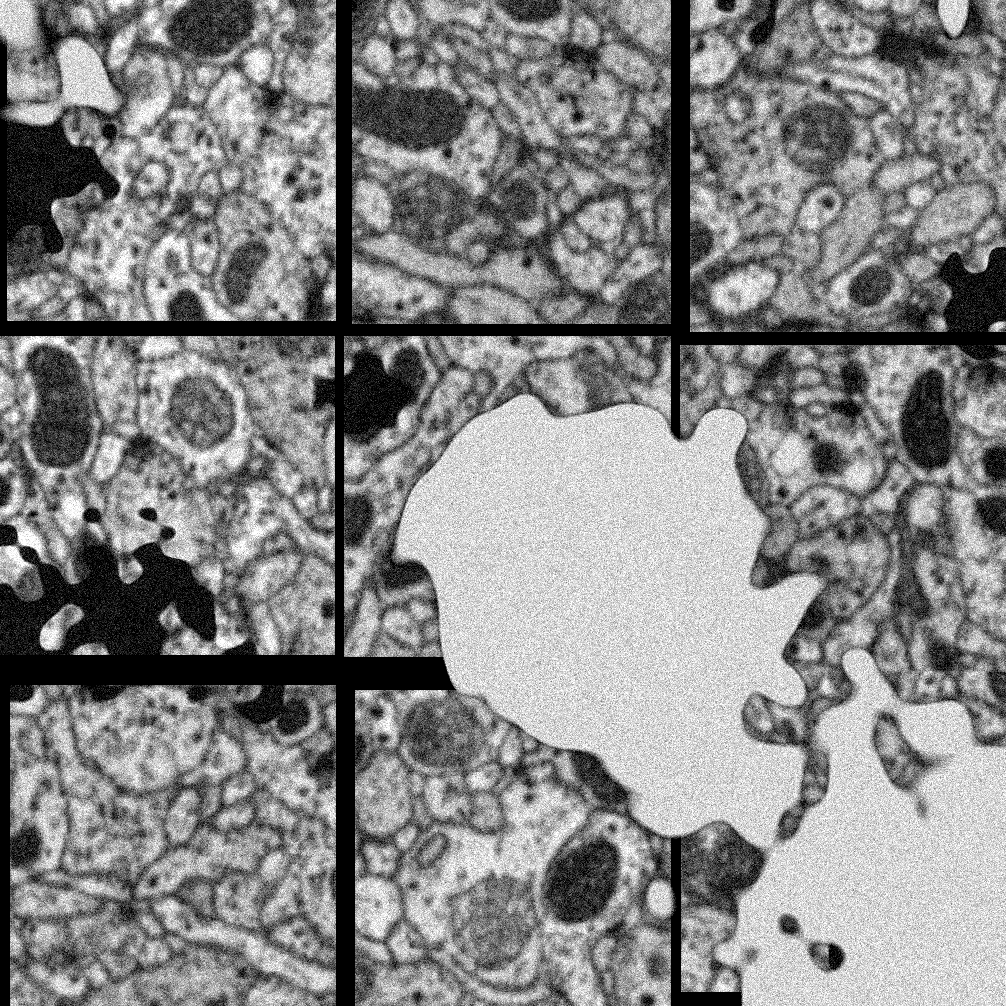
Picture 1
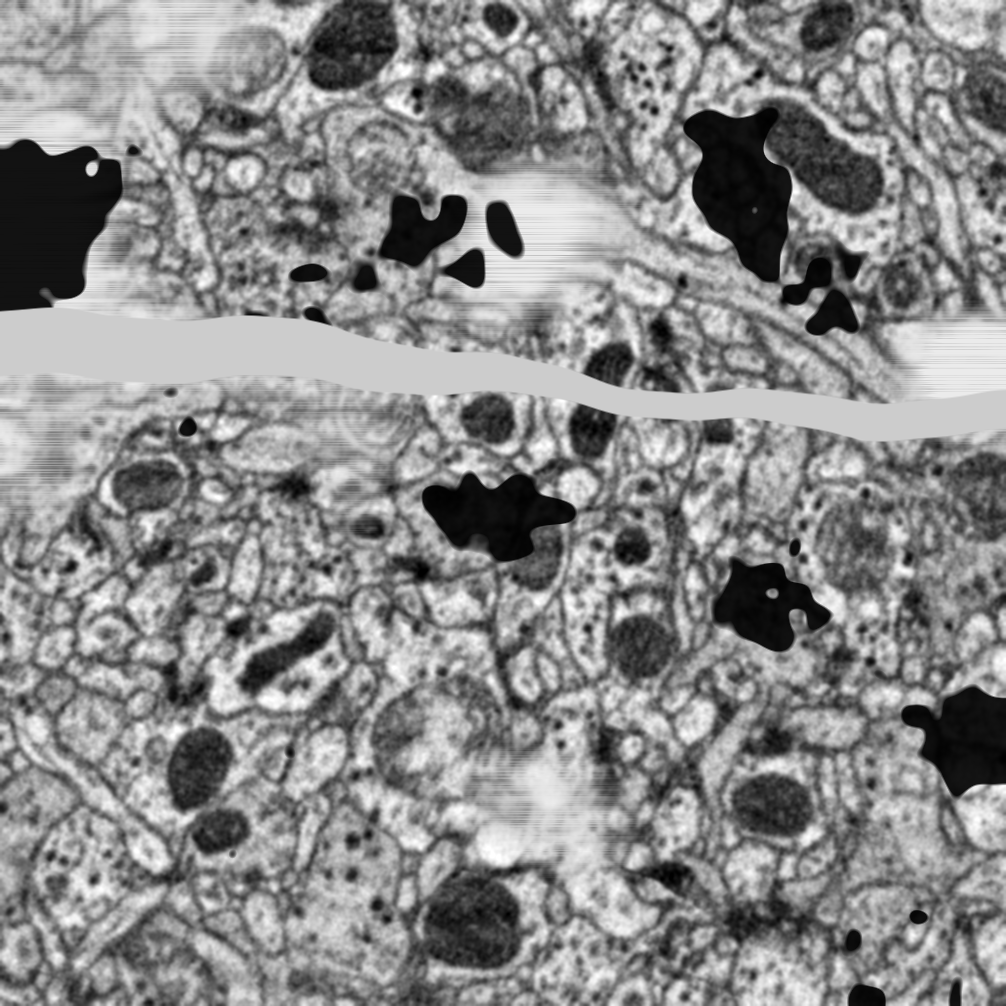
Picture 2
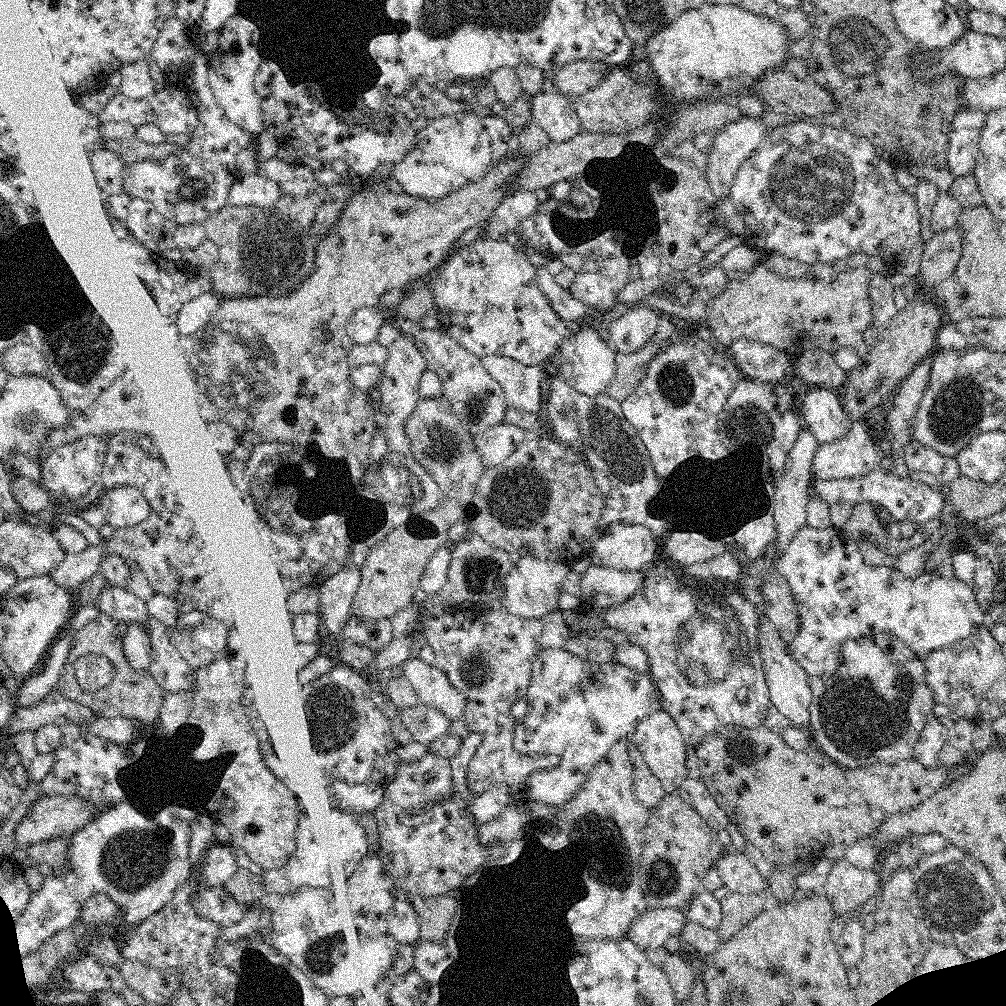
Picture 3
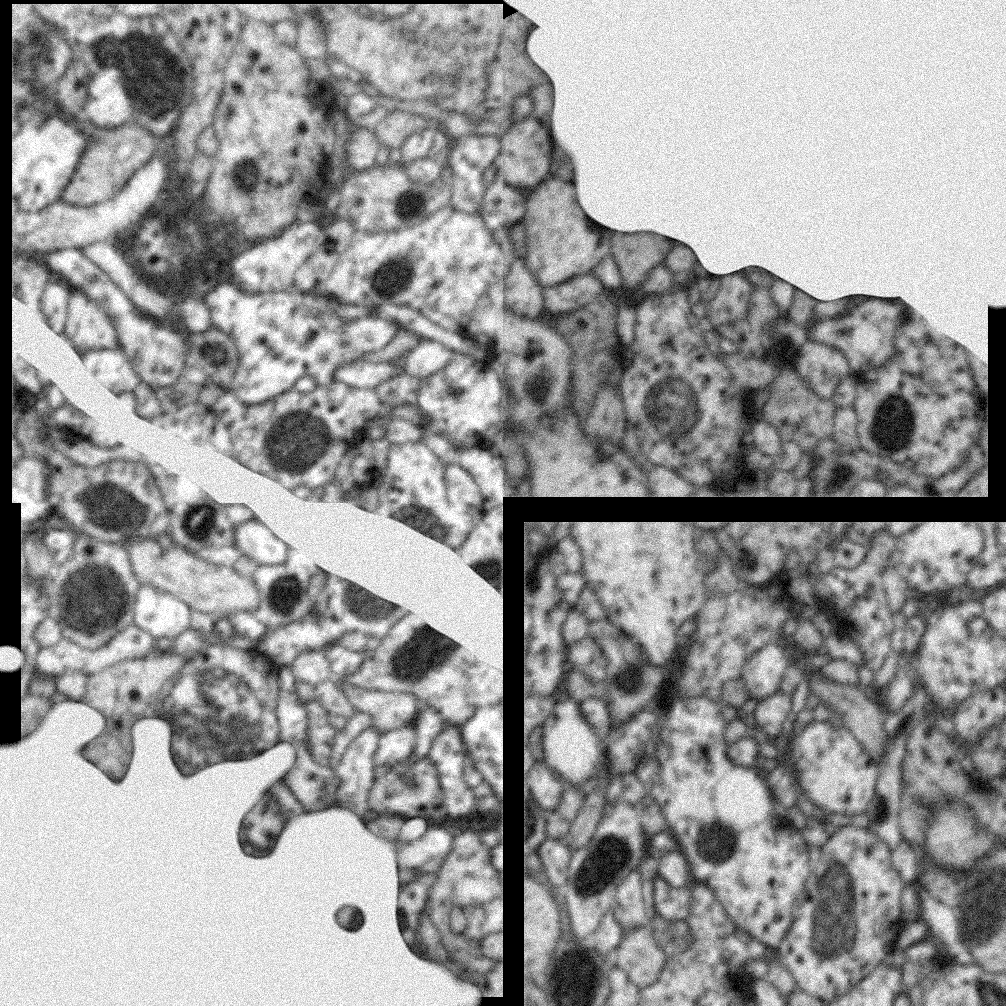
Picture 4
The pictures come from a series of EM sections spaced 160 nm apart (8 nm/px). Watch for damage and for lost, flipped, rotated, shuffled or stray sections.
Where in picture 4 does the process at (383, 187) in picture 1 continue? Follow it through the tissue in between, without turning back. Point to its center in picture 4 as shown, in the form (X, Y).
(762, 673)

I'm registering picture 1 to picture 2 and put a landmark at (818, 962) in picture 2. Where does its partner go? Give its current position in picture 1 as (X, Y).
(328, 145)

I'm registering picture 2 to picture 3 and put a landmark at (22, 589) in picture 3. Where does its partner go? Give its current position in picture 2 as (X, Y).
(122, 151)

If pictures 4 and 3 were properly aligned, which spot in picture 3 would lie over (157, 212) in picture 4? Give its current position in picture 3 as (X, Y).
(746, 654)

